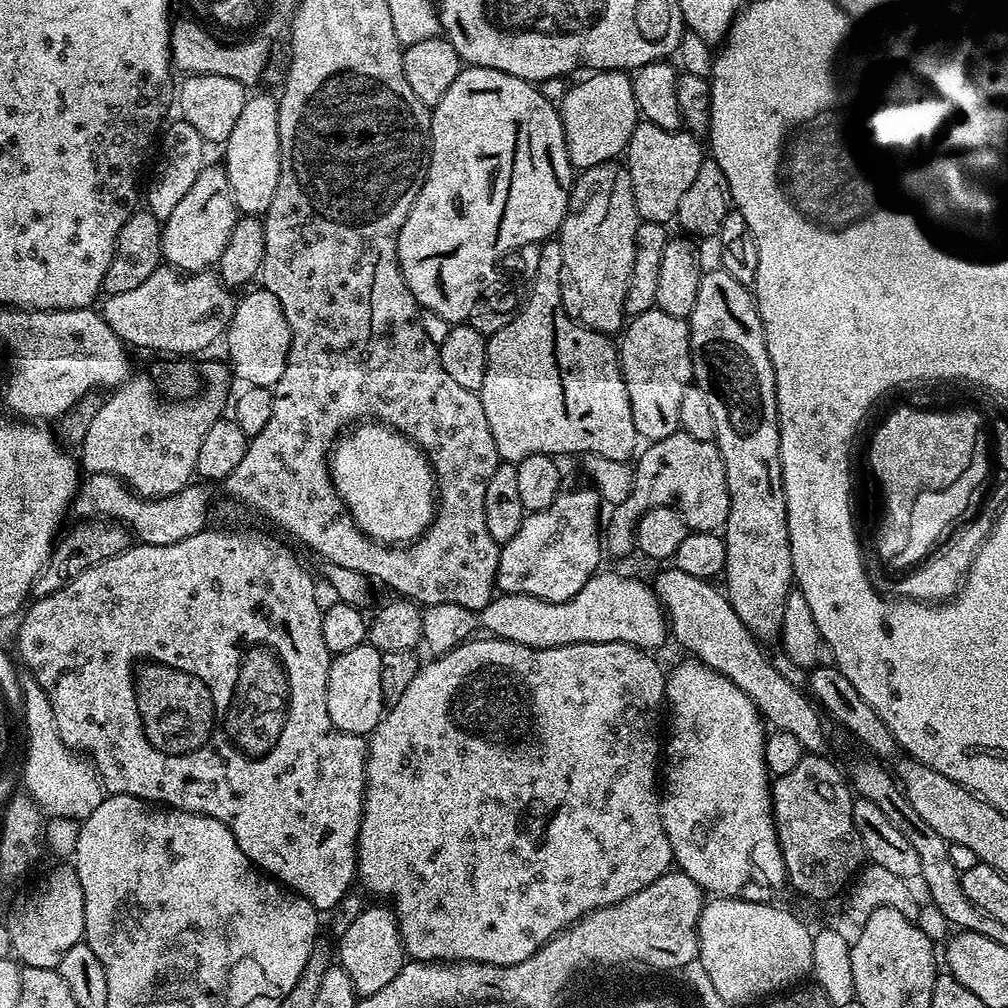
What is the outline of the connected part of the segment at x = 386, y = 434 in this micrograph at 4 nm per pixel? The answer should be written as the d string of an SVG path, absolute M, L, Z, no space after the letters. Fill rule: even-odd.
M360 422L347 434L341 435L330 453L328 471L332 473L332 485L335 486L336 492L341 499L344 500L344 504L348 507L349 512L352 513L352 521L359 526L365 536L370 537L372 540L376 540L380 544L407 546L411 544L412 541L417 540L417 538L431 526L433 518L436 517L436 478L432 475L432 464L429 462L428 457L425 456L407 436L389 428L387 424L381 424L379 422Z

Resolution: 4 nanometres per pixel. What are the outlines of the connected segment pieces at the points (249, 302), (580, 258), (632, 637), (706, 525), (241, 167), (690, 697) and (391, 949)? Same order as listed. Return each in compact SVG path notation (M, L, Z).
M256 286L248 291L243 293L244 297L241 295L237 299L236 309L228 323L226 360L230 365L231 375L235 379L237 376L241 385L273 389L278 378L282 378L282 370L286 370L286 358L292 345L290 326L286 322L286 314L282 314L278 298L274 298L270 290Z
M623 163L590 166L573 179L558 243L562 246L567 279L572 279L584 307L578 320L585 328L613 334L625 327L624 303L630 274L634 270L636 231L641 223L634 202L634 186Z
M603 572L593 575L574 598L564 603L548 603L530 595L500 594L493 597L493 600L478 612L466 607L455 606L454 603L427 605L423 609L422 640L424 646L427 646L432 652L431 655L444 655L450 649L471 639L477 633L475 631L479 625L490 631L487 633L497 639L512 641L534 649L550 649L572 644L597 644L598 642L622 642L647 652L660 647L665 638L668 638L668 627L666 613L655 591L638 580L626 578L614 572Z
M681 430L670 434L670 438L653 440L645 448L648 449L645 452L643 449L639 453L634 464L630 498L626 498L626 502L615 505L611 509L612 517L609 520L607 517L606 523L603 525L602 548L607 555L608 552L612 556L628 556L631 552L635 553L637 551L636 527L638 522L642 518L642 514L646 514L655 508L672 508L678 514L682 514L686 526L694 532L719 533L728 520L730 494L726 486L726 470L722 466L722 454L713 441L694 438Z
M252 96L245 99L242 114L238 114L238 123L230 130L230 138L224 141L224 161L222 167L230 182L237 209L243 215L263 217L270 202L274 202L274 190L278 190L280 177L280 139L278 138L277 97Z
M685 659L685 664L677 666L673 672L667 673L664 682L664 699L667 711L672 711L672 733L666 736L666 764L668 769L662 772L662 795L660 797L660 813L662 814L662 826L666 830L666 838L670 838L672 847L672 859L675 867L681 872L685 872L698 886L703 888L705 893L715 894L717 897L735 896L738 900L749 900L759 904L767 904L775 901L776 895L783 888L789 887L786 866L782 858L782 850L778 842L776 833L776 817L772 815L772 789L770 787L770 771L765 764L764 745L766 739L766 724L762 719L759 710L754 706L754 702L734 682L730 682L722 674L718 674L712 668L707 668L705 664L697 662L695 659Z
M365 907L351 923L346 933L338 939L338 964L350 974L357 997L363 998L382 990L394 979L406 963L404 943L400 941L400 928L396 925L396 914L391 907Z

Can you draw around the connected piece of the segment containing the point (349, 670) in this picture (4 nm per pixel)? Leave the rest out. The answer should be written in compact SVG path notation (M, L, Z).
M365 642L354 646L354 650L333 655L326 694L330 722L334 722L338 730L367 737L386 711L382 688L382 654L374 645Z

